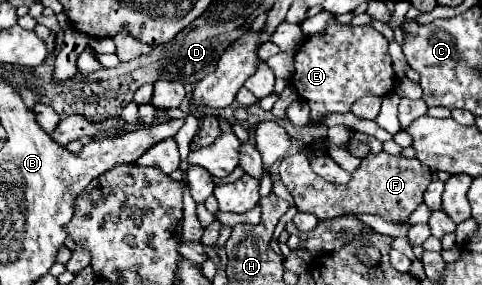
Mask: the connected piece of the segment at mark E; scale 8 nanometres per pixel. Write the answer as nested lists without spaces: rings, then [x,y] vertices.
[[[331,18],[325,34],[307,38],[295,56],[293,86],[309,102],[311,122],[315,124],[321,122],[323,114],[349,112],[351,104],[363,96],[389,94],[393,84],[395,72],[391,68],[387,38],[379,34],[371,24],[349,26],[337,24]]]

